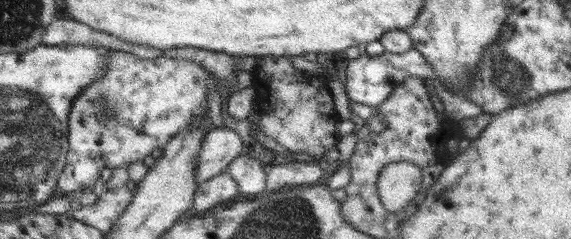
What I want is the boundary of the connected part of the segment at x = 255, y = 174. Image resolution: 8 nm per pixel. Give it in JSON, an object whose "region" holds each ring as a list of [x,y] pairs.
{"region":[[[243,151],[226,172],[239,184],[241,194],[262,195],[267,190],[268,165],[260,163]]]}

